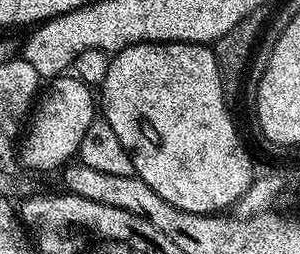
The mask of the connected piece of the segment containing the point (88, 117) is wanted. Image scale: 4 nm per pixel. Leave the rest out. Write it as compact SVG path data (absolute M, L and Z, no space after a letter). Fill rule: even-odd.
M64 74L54 77L50 84L51 89L42 93L30 117L29 127L17 148L17 153L27 168L62 169L78 153L81 138L85 138L85 130L89 130L97 118L97 100L96 97L95 100L91 97L93 88L85 81L79 80L74 74Z

